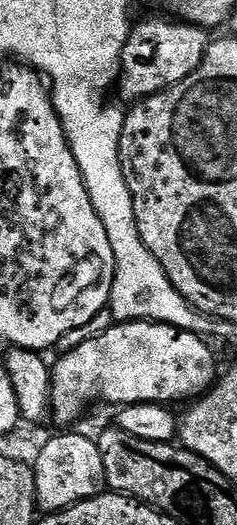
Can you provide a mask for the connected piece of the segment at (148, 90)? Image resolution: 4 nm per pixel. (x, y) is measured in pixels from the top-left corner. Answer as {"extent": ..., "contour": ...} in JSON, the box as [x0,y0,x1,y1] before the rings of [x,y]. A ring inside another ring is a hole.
{"extent":[116,18,208,102],"contour":[[[165,18],[166,20],[142,20],[133,25],[130,29],[130,37],[128,42],[124,46],[122,51],[122,67],[120,69],[120,75],[116,85],[117,91],[122,91],[122,96],[129,102],[137,102],[139,100],[146,99],[147,96],[154,96],[157,92],[163,92],[166,88],[176,86],[180,82],[184,82],[184,78],[188,78],[188,74],[192,74],[202,64],[202,59],[206,57],[206,45],[208,43],[208,32],[205,28],[198,28],[195,24],[183,24],[181,20],[177,18]]]}

